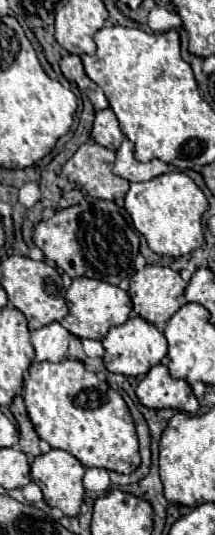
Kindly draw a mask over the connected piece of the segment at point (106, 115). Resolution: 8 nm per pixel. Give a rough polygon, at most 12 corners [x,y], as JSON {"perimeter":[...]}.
{"perimeter":[[110,108],[96,112],[92,138],[118,150],[124,134]]}

